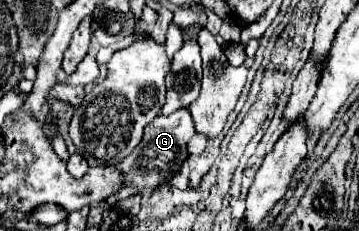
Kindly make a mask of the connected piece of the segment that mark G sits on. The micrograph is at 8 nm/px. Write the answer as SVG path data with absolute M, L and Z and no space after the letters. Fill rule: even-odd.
M179 109L171 113L169 117L161 115L153 119L143 131L141 143L135 147L135 151L121 163L121 169L127 177L127 187L137 187L143 189L145 185L159 187L167 183L173 175L177 175L179 167L187 159L187 141L195 135L195 125L191 119L189 109Z

